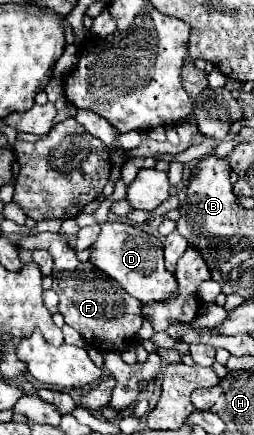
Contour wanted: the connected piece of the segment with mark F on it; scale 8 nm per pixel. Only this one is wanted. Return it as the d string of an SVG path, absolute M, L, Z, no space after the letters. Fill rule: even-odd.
M43 232L39 236L23 238L19 248L47 248L53 256L53 290L59 296L59 312L63 314L65 322L81 332L85 342L97 350L117 350L123 352L135 338L137 330L143 324L141 318L141 304L123 292L123 288L111 280L105 272L89 264L79 266L76 252L71 248L61 234ZM75 272L75 274L63 274Z

